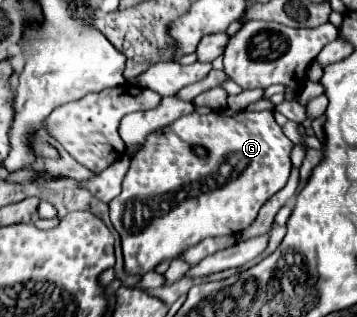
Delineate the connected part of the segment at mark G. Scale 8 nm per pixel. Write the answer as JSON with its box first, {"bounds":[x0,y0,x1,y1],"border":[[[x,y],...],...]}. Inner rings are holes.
{"bounds":[110,111,294,275],"border":[[[244,111],[234,117],[192,113],[150,133],[144,147],[130,161],[122,193],[110,201],[110,219],[122,239],[124,271],[128,275],[152,271],[158,263],[180,257],[180,253],[206,237],[236,235],[246,229],[256,219],[260,207],[286,185],[292,167],[292,147],[294,143],[284,135],[272,111]],[[194,145],[206,147],[208,155],[204,159],[196,157],[192,153]]]}

